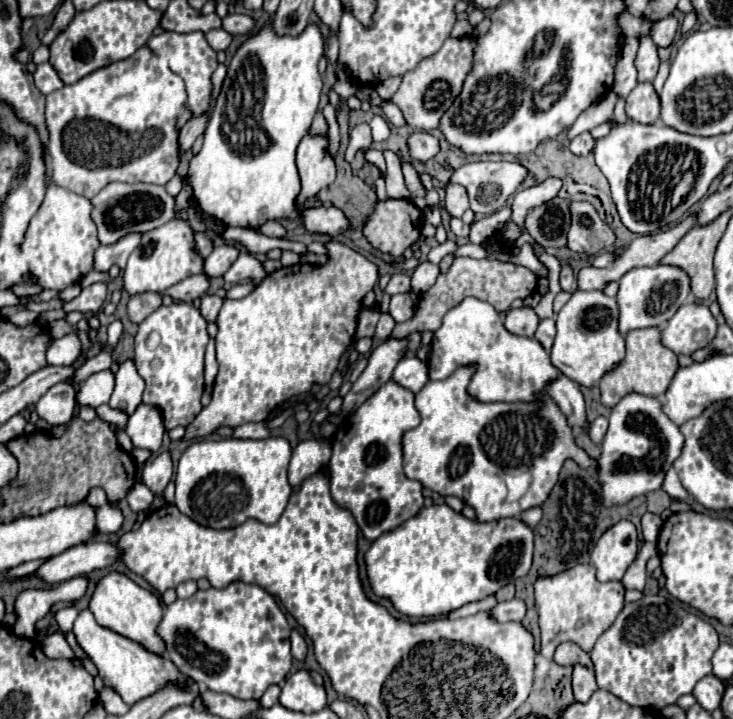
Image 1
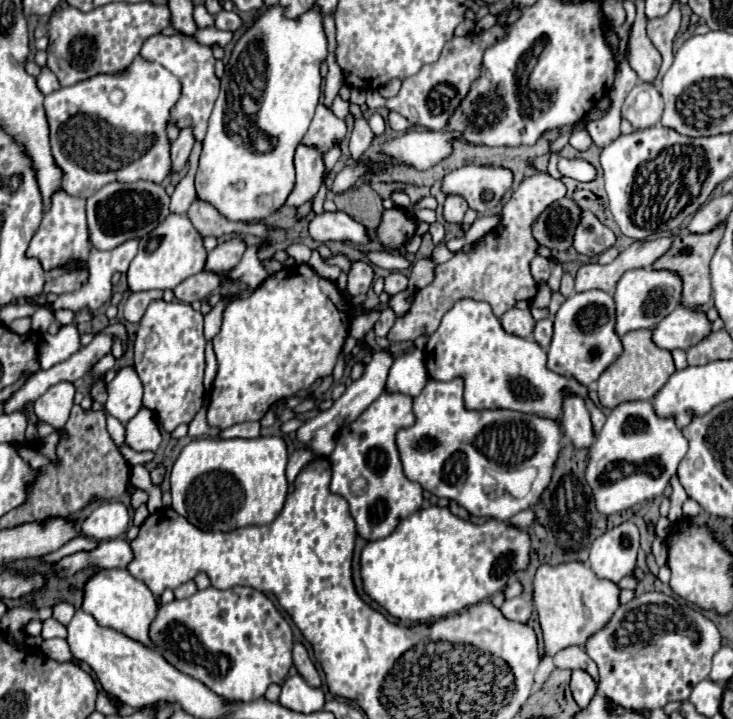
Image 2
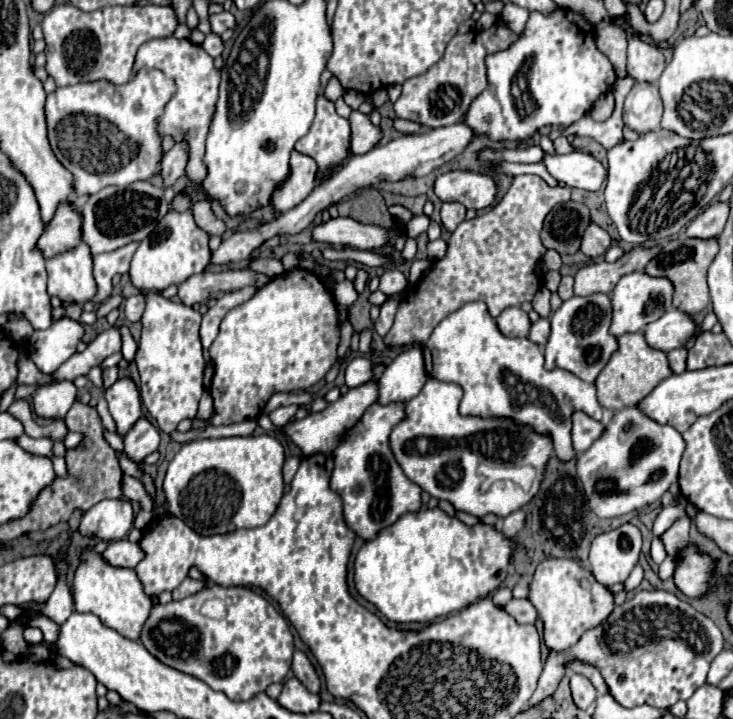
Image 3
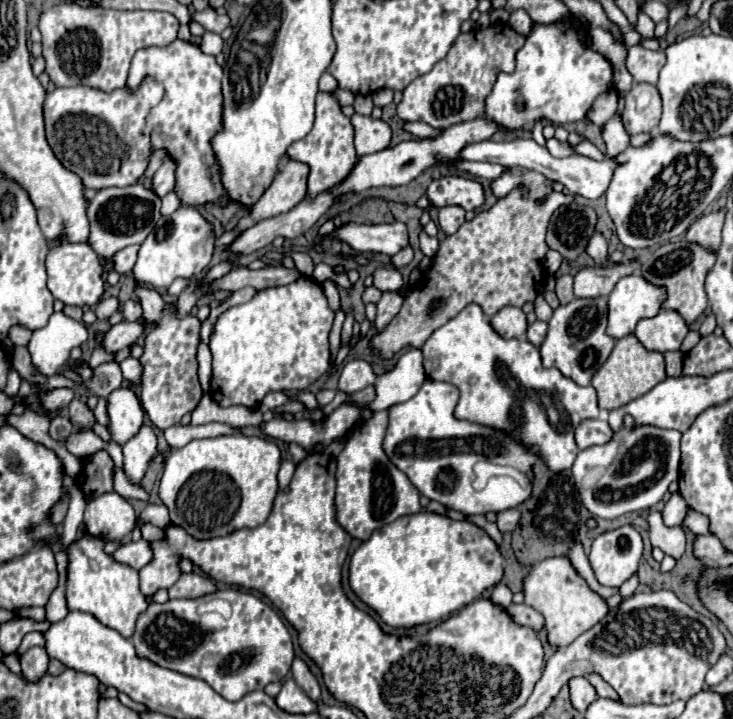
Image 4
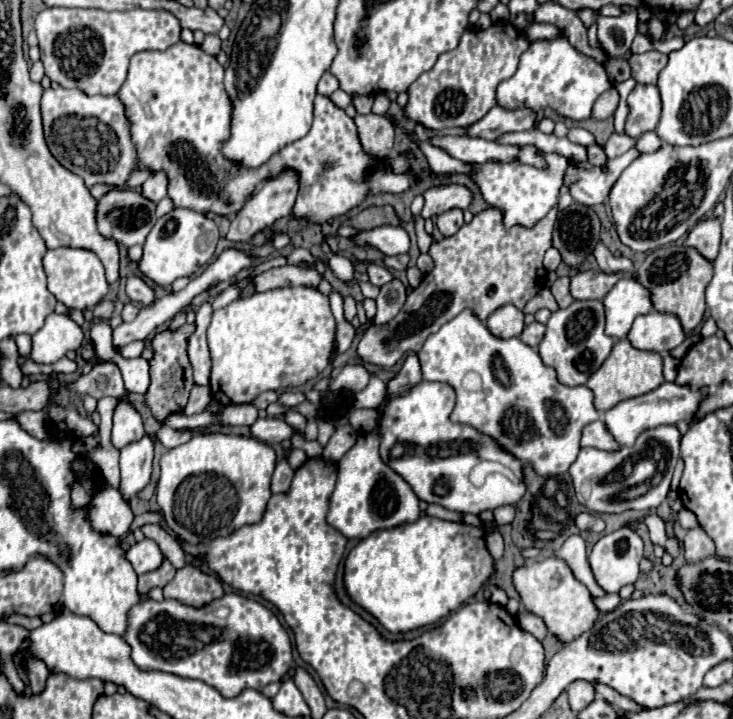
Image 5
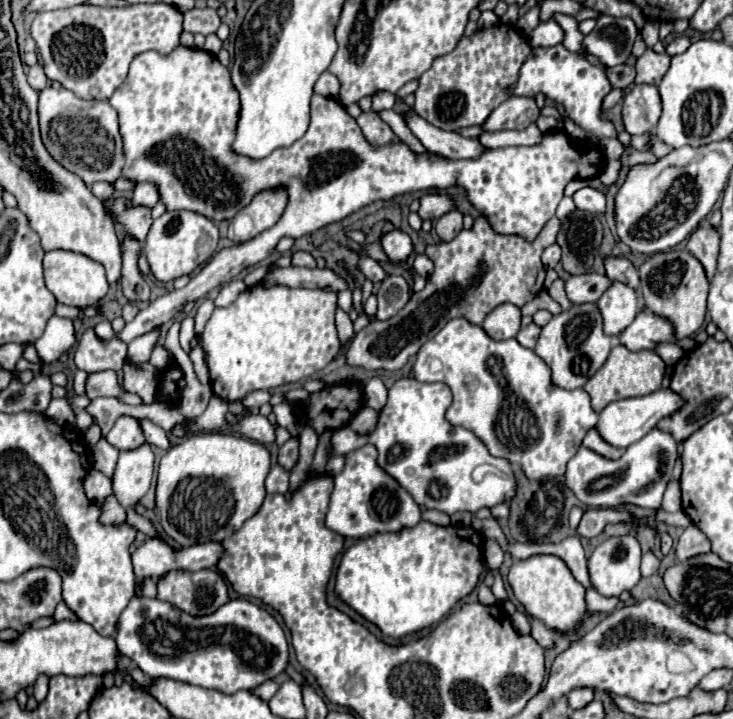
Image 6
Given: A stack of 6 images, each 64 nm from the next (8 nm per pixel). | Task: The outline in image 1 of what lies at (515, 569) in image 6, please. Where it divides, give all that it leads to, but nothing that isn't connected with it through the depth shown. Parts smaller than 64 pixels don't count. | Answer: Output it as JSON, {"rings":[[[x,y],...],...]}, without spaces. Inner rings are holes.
{"rings":[[[576,564],[568,572],[560,576],[550,576],[544,580],[536,580],[536,610],[540,614],[540,656],[552,658],[556,644],[560,642],[576,642],[582,650],[590,652],[596,638],[612,626],[620,610],[624,608],[626,588],[622,582],[598,582],[596,568],[592,564]]]}

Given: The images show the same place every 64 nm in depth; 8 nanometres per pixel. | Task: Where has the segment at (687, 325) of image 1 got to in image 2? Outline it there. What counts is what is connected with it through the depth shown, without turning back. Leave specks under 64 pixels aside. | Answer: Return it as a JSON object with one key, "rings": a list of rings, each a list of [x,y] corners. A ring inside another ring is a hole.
{"rings":[[[680,306],[676,312],[668,314],[656,328],[652,340],[664,350],[688,350],[700,340],[710,336],[712,322],[702,310]]]}

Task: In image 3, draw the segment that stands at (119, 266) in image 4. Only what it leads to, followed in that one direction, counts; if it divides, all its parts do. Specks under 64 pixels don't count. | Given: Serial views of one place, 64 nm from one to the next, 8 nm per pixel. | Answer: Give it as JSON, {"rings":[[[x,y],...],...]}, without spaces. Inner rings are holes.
{"rings":[[[130,242],[124,248],[118,248],[108,254],[94,254],[92,264],[94,264],[94,280],[98,284],[96,296],[90,300],[94,306],[100,306],[112,292],[112,276],[114,274],[124,274],[130,268],[132,256],[138,248],[138,242]]]}

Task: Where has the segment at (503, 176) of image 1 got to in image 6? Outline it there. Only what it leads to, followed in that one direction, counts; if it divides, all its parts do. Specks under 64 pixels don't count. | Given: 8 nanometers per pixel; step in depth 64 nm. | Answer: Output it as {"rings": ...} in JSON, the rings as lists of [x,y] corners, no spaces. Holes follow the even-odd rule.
{"rings":[[[434,192],[434,194],[424,194],[420,198],[418,214],[420,214],[422,220],[426,220],[426,218],[436,220],[436,218],[440,218],[442,214],[446,214],[446,212],[450,212],[454,208],[456,208],[454,196],[444,194],[444,192]]]}

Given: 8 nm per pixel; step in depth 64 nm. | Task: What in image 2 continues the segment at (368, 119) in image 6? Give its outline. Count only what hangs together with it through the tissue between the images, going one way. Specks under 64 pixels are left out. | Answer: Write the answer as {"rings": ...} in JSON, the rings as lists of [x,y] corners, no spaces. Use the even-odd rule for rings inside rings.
{"rings":[[[350,104],[350,112],[356,118],[354,130],[352,130],[350,136],[350,154],[352,154],[354,160],[358,160],[360,154],[370,146],[370,142],[372,142],[374,136],[372,136],[372,130],[368,122],[360,118],[360,108],[356,104]]]}

